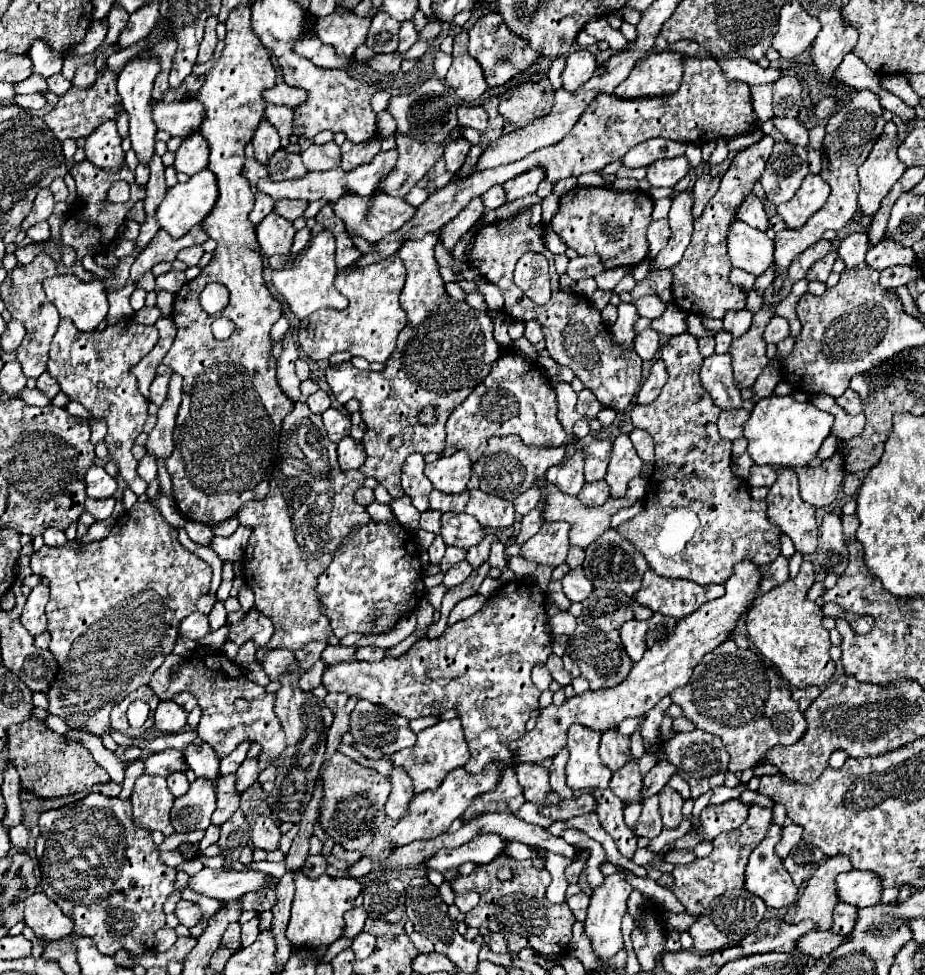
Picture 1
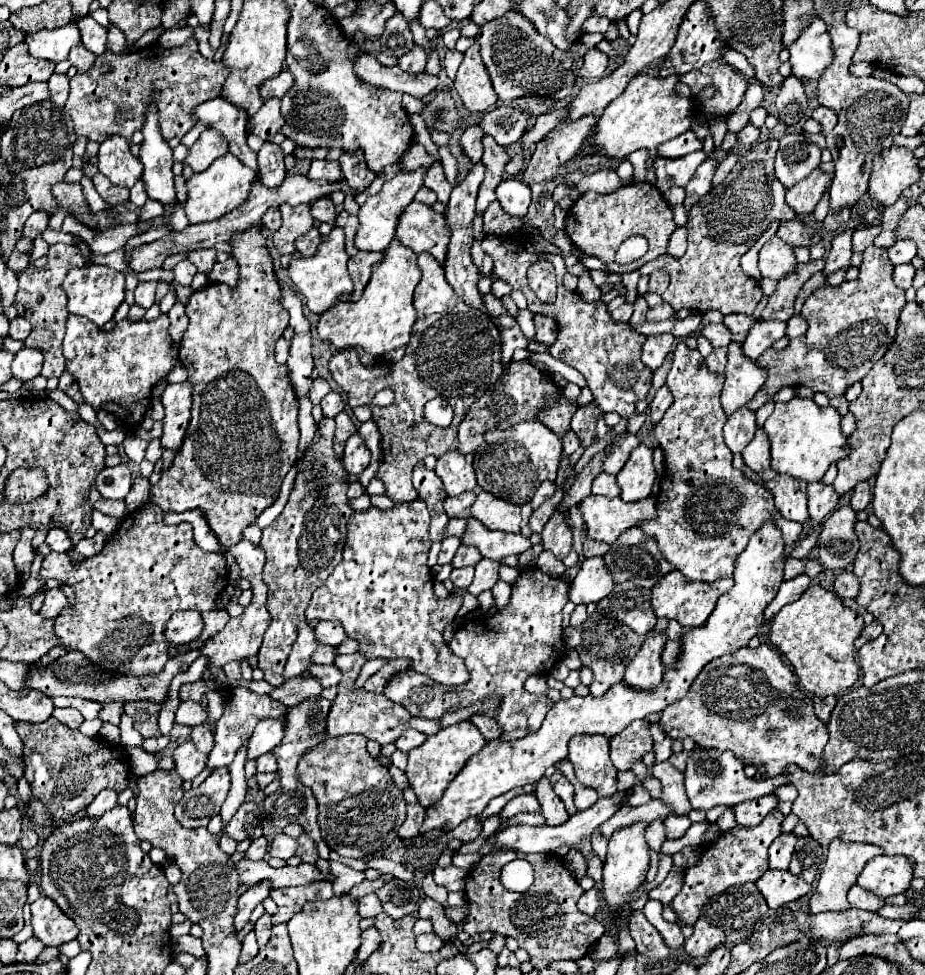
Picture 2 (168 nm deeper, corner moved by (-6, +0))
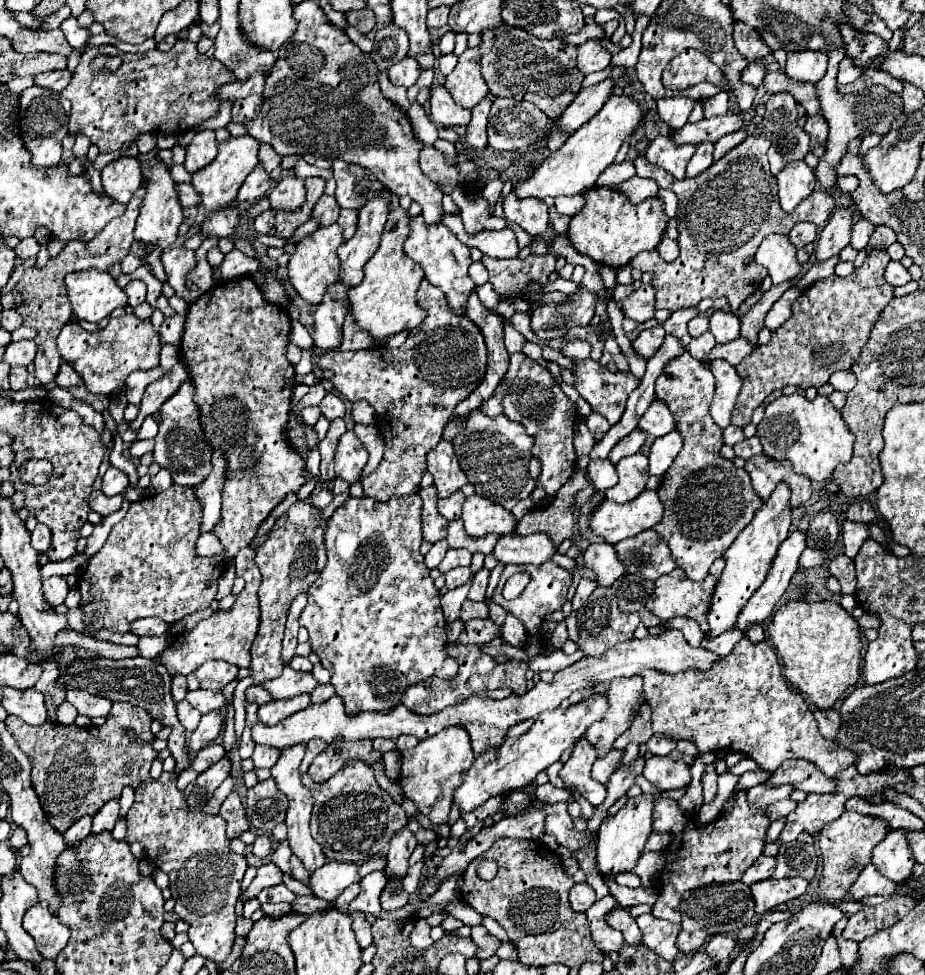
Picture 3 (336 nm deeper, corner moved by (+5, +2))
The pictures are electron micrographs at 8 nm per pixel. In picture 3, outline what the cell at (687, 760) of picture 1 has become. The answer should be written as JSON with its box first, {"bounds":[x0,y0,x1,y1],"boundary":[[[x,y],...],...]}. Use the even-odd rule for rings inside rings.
{"bounds":[766,759,836,793],"boundary":[[[790,759],[782,763],[766,783],[768,785],[790,783],[796,789],[802,789],[808,793],[834,793],[836,791],[834,779],[826,777],[814,763],[802,761],[802,759]]]}

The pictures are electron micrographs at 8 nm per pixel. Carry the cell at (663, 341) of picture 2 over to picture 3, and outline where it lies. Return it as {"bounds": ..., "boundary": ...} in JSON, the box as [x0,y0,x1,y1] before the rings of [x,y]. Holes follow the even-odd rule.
{"bounds":[632,325,666,359],"boundary":[[[656,325],[652,329],[644,329],[634,341],[632,341],[632,347],[636,349],[636,353],[644,359],[650,359],[650,355],[654,355],[654,351],[658,351],[658,347],[662,345],[666,337],[666,331],[664,327]]]}

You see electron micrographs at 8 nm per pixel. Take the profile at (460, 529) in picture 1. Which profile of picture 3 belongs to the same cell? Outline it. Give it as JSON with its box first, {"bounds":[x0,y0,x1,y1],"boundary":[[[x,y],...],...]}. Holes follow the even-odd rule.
{"bounds":[492,533,556,565],"boundary":[[[510,533],[498,541],[492,555],[502,563],[542,565],[544,561],[552,559],[554,553],[556,553],[556,545],[546,533],[534,533],[528,537]]]}

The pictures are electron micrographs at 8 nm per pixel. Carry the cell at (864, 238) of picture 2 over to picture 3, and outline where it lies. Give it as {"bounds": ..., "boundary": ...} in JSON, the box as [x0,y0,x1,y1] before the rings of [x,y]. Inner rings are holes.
{"bounds":[850,219,876,251],"boundary":[[[860,219],[858,223],[854,223],[852,225],[852,241],[850,241],[850,245],[854,249],[858,249],[858,251],[864,249],[868,239],[870,239],[870,235],[874,233],[874,229],[876,229],[876,225],[870,223],[868,219]]]}

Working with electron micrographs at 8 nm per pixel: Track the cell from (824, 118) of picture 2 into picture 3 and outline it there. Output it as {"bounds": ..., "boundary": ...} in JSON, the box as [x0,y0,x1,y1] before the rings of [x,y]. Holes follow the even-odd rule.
{"bounds":[804,115,828,149],"boundary":[[[818,115],[806,119],[804,131],[810,135],[810,149],[814,149],[818,145],[826,145],[826,139],[828,139],[828,123],[824,119],[818,119]]]}

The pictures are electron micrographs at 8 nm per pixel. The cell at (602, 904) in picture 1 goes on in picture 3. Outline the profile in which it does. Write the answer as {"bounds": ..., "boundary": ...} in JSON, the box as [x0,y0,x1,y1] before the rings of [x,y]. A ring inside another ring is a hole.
{"bounds":[598,795,654,873],"boundary":[[[638,795],[630,797],[628,803],[612,817],[606,817],[606,821],[598,829],[598,869],[604,873],[622,873],[630,871],[644,849],[644,843],[648,835],[652,833],[652,811],[654,811],[654,795]]]}

